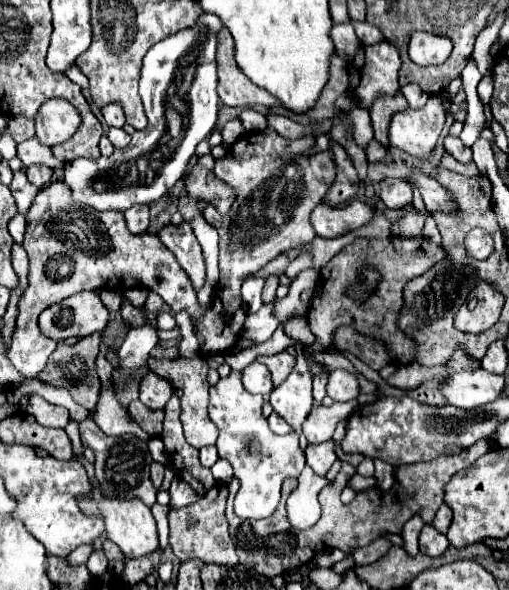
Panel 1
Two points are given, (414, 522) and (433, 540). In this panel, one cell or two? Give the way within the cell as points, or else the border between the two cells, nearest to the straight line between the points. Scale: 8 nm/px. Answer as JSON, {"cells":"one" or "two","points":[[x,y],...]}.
{"cells":"two","points":[[419,552],[420,533],[427,524]]}

